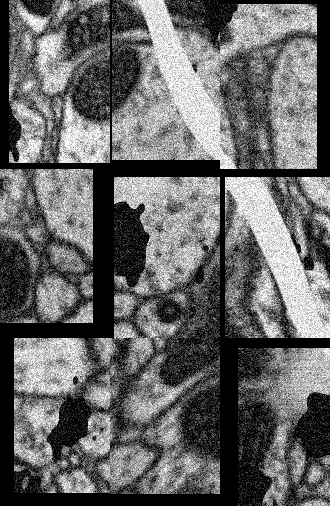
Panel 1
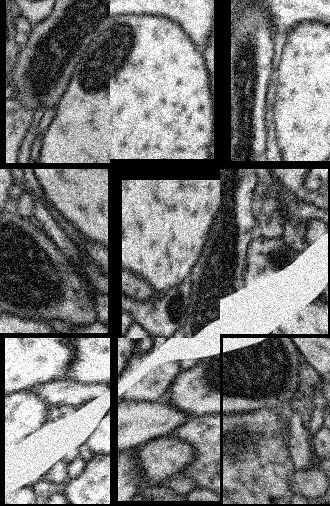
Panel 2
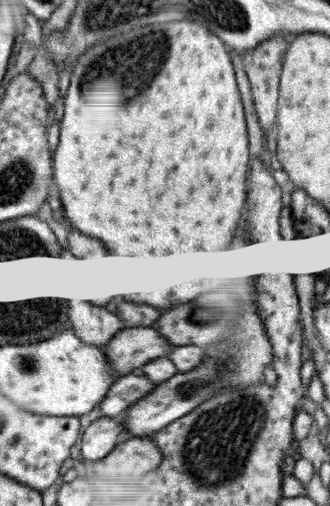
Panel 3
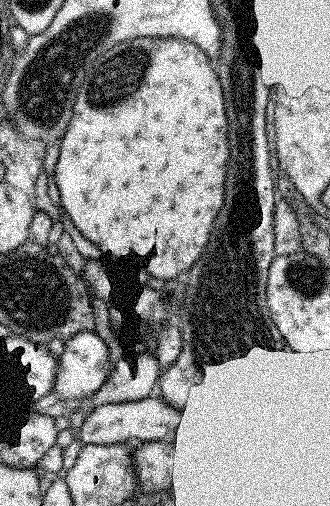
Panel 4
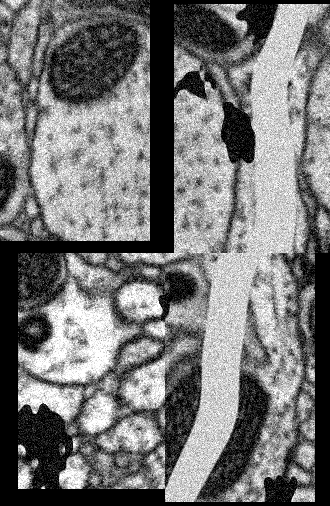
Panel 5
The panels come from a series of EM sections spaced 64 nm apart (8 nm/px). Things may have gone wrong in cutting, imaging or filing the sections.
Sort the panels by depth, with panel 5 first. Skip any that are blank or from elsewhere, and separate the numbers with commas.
5, 3, 1, 2, 4

